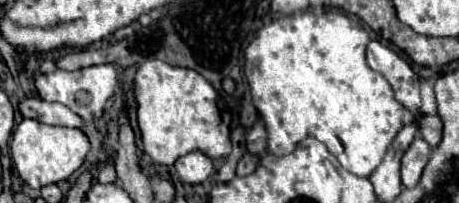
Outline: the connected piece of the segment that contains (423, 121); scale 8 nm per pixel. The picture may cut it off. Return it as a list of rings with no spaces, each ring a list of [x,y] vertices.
[[[417,114],[415,116],[417,120],[417,132],[423,140],[427,140],[427,144],[431,148],[435,148],[439,144],[439,138],[441,138],[441,132],[443,132],[443,122],[439,116],[433,116],[433,114]]]

